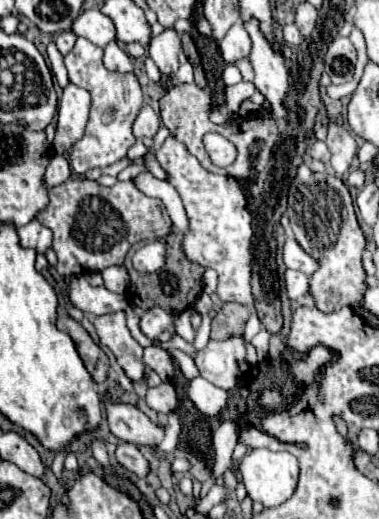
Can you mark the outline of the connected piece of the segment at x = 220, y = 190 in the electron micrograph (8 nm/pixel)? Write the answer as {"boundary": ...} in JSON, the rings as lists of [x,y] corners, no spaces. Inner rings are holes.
{"boundary":[[[167,137],[155,153],[159,165],[167,171],[167,181],[179,191],[189,217],[189,231],[183,237],[183,253],[189,261],[217,271],[217,295],[223,303],[233,301],[253,305],[251,295],[251,213],[241,185],[233,177],[213,175],[187,151],[175,137]]]}

